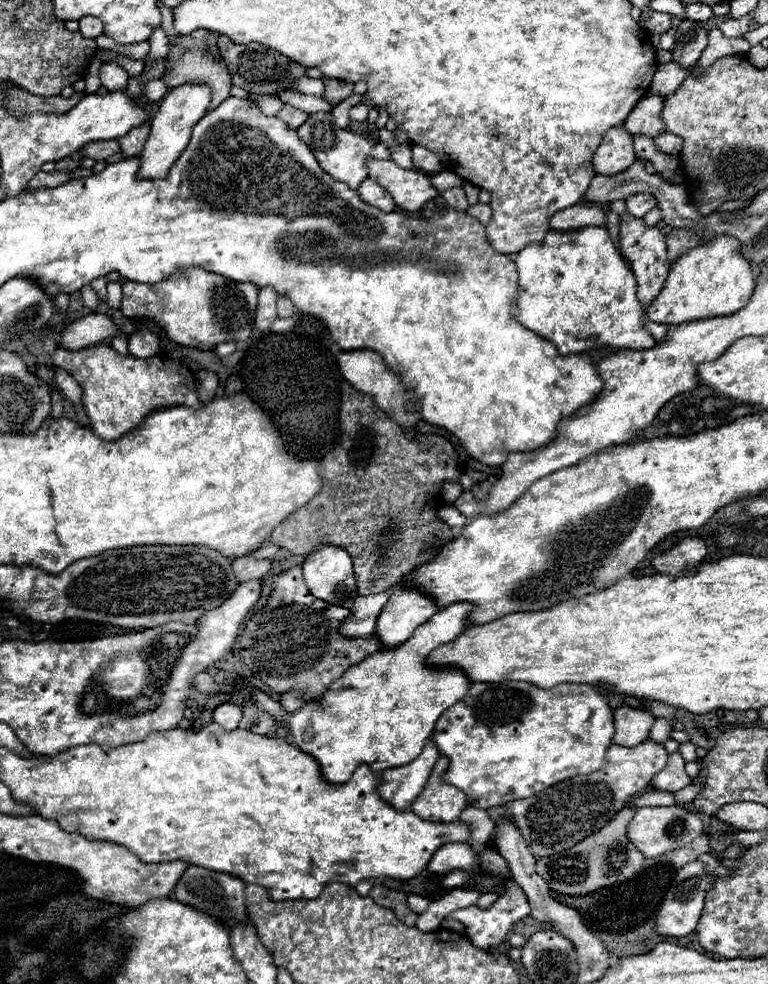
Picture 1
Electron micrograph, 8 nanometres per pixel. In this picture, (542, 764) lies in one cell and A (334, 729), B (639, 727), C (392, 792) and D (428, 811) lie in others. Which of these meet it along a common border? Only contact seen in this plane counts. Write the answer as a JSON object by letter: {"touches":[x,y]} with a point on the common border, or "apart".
{"A":{"touches":[449,708]},"B":{"touches":[614,727]},"C":{"touches":[436,745]},"D":{"touches":[453,784]}}

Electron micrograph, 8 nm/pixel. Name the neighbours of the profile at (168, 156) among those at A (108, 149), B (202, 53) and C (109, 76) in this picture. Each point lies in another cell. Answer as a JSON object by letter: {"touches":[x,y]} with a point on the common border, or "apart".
{"A":"apart","B":{"touches":[197,83]},"C":"apart"}

